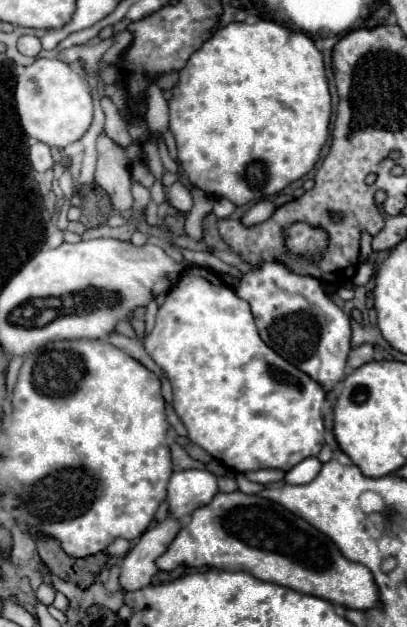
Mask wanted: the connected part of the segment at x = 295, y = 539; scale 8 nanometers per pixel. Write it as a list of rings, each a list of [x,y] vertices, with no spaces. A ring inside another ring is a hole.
[[[240,491],[218,493],[212,503],[198,507],[190,523],[178,531],[168,551],[156,561],[163,572],[174,571],[182,563],[188,567],[246,571],[262,581],[272,581],[350,609],[362,611],[380,605],[378,587],[368,567],[344,559],[326,535],[290,511],[280,509],[278,503]]]

